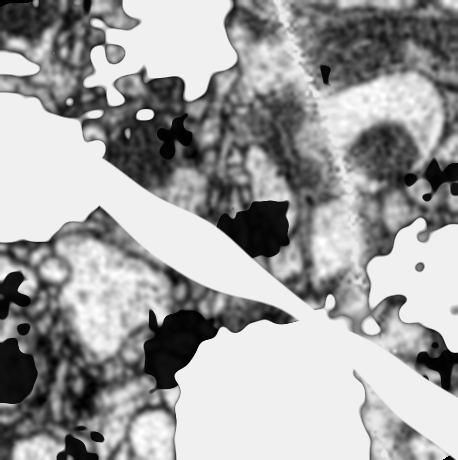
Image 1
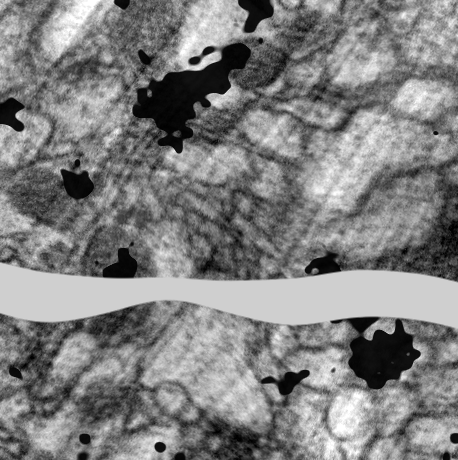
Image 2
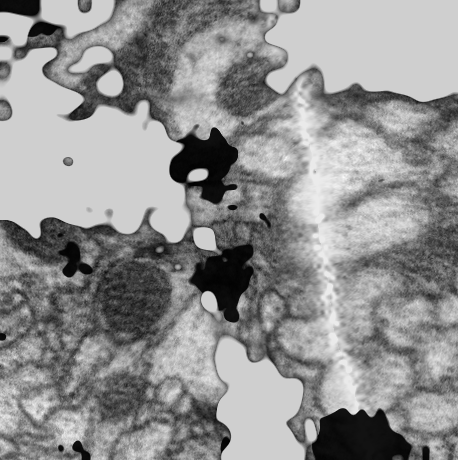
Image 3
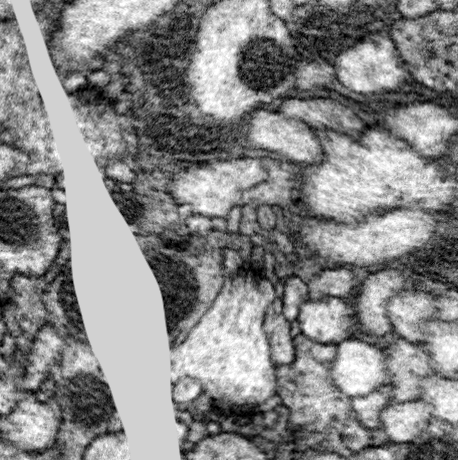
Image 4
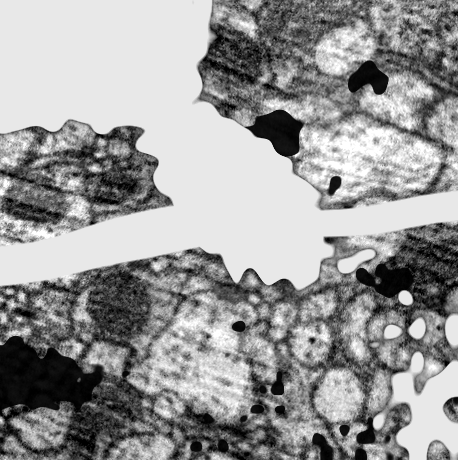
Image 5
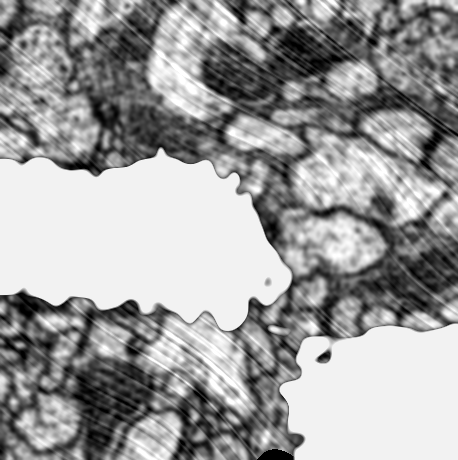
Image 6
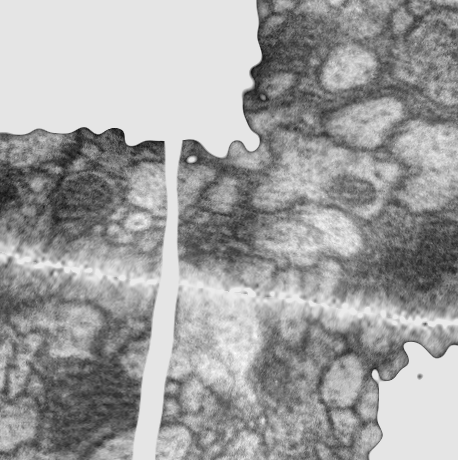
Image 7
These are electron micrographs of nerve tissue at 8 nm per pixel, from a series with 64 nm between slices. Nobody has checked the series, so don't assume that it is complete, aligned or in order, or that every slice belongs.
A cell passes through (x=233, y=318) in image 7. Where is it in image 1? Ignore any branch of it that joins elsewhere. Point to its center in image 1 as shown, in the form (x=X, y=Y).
(x=110, y=290)

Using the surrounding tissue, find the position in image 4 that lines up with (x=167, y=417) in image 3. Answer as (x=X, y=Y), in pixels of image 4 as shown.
(x=183, y=416)

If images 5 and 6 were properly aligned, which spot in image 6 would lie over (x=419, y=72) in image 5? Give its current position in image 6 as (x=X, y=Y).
(x=426, y=113)

